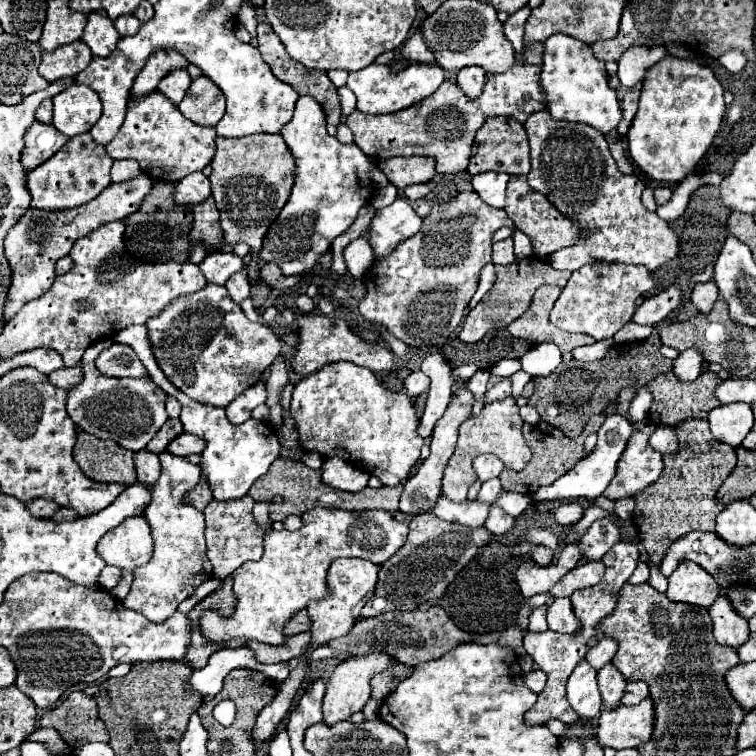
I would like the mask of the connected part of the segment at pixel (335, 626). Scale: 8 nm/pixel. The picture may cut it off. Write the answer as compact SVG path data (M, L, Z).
M338 558L338 560L332 562L332 566L330 566L330 570L328 570L328 580L330 580L330 590L332 590L332 594L330 594L326 600L308 604L308 608L306 608L308 614L310 614L310 618L312 618L312 628L310 628L310 632L312 632L312 642L314 642L308 650L326 644L326 642L332 640L332 638L338 638L338 636L348 634L348 630L352 628L352 624L354 624L356 618L360 616L360 610L364 608L364 604L368 602L368 598L372 598L372 594L374 594L376 580L378 580L376 574L378 574L378 566L376 566L374 562L370 562L370 560L362 560L362 558Z

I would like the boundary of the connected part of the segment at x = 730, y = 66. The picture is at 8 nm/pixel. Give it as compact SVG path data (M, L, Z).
M730 50L730 52L726 52L724 56L720 56L720 64L722 64L728 72L732 72L732 74L738 74L746 63L747 60L745 56L742 52L738 52L738 50Z

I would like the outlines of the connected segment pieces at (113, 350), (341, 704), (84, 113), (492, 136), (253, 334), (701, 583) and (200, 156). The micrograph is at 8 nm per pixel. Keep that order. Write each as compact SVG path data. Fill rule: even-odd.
M114 342L110 348L102 350L100 356L96 358L96 368L104 376L114 376L114 378L148 378L148 372L140 358L136 356L134 348L128 344Z
M368 654L368 656L356 656L356 658L346 658L340 666L332 670L332 676L326 682L326 694L324 694L324 704L322 704L322 714L324 722L336 724L342 720L350 720L354 712L360 712L362 706L370 700L370 678L388 666L392 666L394 660L386 654Z
M84 84L68 86L56 98L52 98L52 102L54 102L52 124L66 136L90 132L90 128L102 116L102 104L98 94Z
M496 116L488 118L482 128L476 132L472 144L472 156L468 164L468 172L482 174L482 172L506 172L506 174L528 174L530 172L530 146L524 126L510 116Z
M208 284L194 294L176 298L160 316L148 320L146 326L150 330L150 340L158 366L168 376L168 380L192 400L218 408L226 408L236 396L256 384L260 380L260 372L268 368L282 352L282 340L272 332L272 328L260 322L250 322L244 316L242 308L238 304L232 304L226 288L218 284Z
M684 560L668 578L666 596L672 602L686 602L708 608L712 606L718 594L720 588L716 580L704 568L690 560Z
M154 90L152 94L130 102L122 128L118 130L116 138L106 144L106 152L114 160L134 158L140 162L140 168L156 180L162 182L176 182L184 176L202 170L210 164L214 156L214 140L216 130L198 126L182 116L178 106L174 106L162 92Z

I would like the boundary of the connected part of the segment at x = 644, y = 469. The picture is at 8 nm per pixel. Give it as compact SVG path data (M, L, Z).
M634 422L636 436L628 440L628 448L620 458L620 468L612 484L604 490L606 498L636 496L654 484L662 472L662 456L648 444L648 432L656 428L652 422Z

